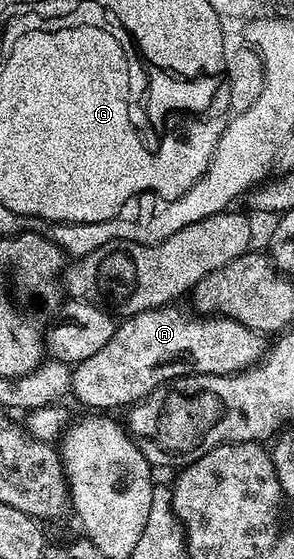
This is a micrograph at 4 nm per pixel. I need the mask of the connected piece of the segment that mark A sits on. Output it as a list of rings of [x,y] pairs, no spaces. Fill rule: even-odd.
[[[167,304],[123,317],[123,322],[115,325],[114,335],[108,344],[73,367],[70,376],[73,397],[90,406],[86,408],[91,411],[114,412],[110,410],[117,406],[129,408],[141,398],[148,397],[158,386],[173,382],[175,378],[182,378],[186,374],[237,374],[239,370],[253,366],[266,353],[267,339],[252,328],[225,316],[203,316],[187,310],[181,310],[178,304]]]

